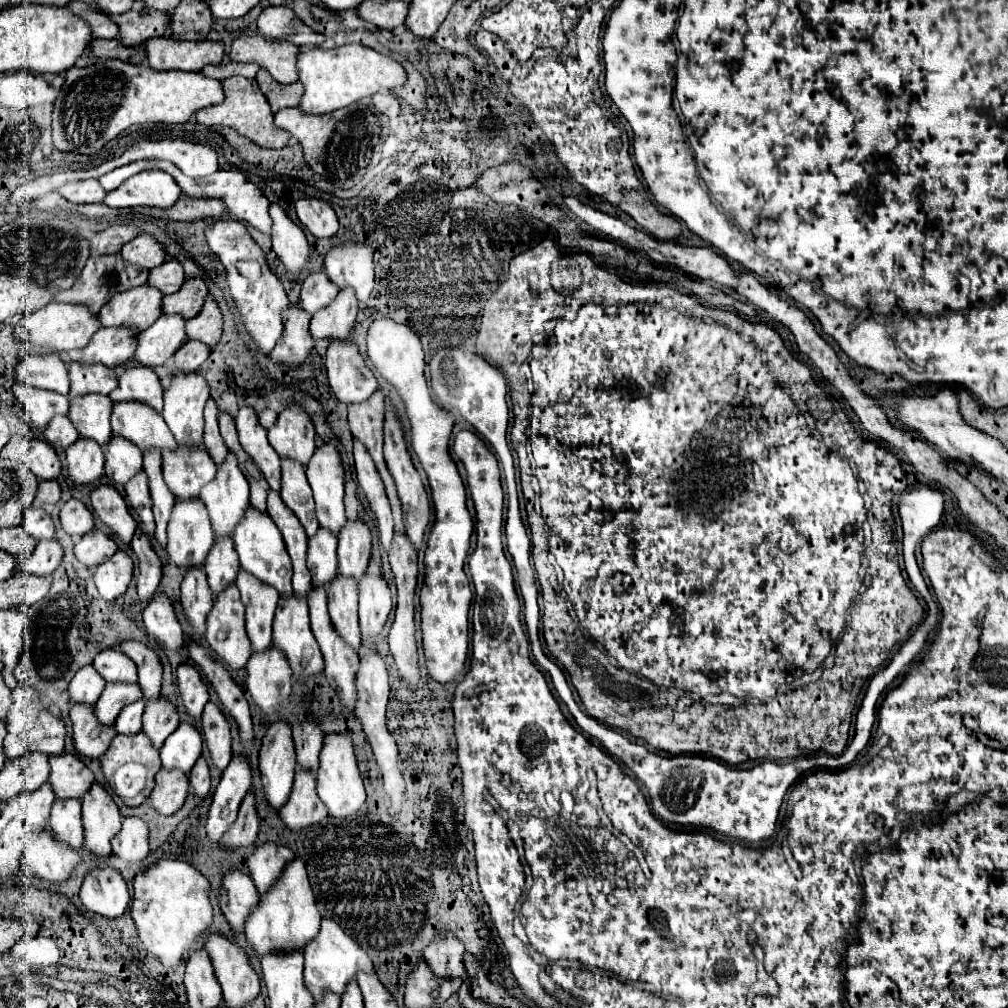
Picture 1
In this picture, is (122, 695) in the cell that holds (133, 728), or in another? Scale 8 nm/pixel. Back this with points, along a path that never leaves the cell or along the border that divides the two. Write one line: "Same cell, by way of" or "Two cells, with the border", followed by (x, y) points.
Two cells, with the border (114, 726), (116, 719), (120, 716), (120, 711), (122, 711), (122, 709), (124, 709), (126, 705), (135, 703), (136, 701), (142, 699)

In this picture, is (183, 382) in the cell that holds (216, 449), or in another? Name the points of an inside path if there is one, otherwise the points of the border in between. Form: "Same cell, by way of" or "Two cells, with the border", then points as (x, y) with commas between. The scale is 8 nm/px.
Two cells, with the border (203, 444), (203, 434), (205, 425), (203, 412), (204, 407), (206, 406), (208, 399), (210, 398)

